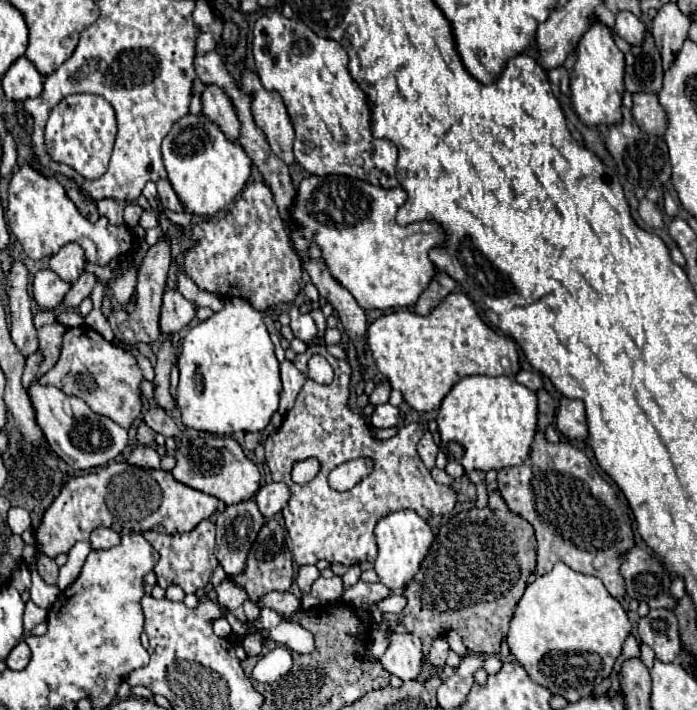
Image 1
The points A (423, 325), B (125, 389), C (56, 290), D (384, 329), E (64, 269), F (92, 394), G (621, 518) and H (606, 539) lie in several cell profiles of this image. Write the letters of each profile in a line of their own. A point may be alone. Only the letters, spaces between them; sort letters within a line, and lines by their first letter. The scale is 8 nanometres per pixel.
A D
B F
C
E
G H

